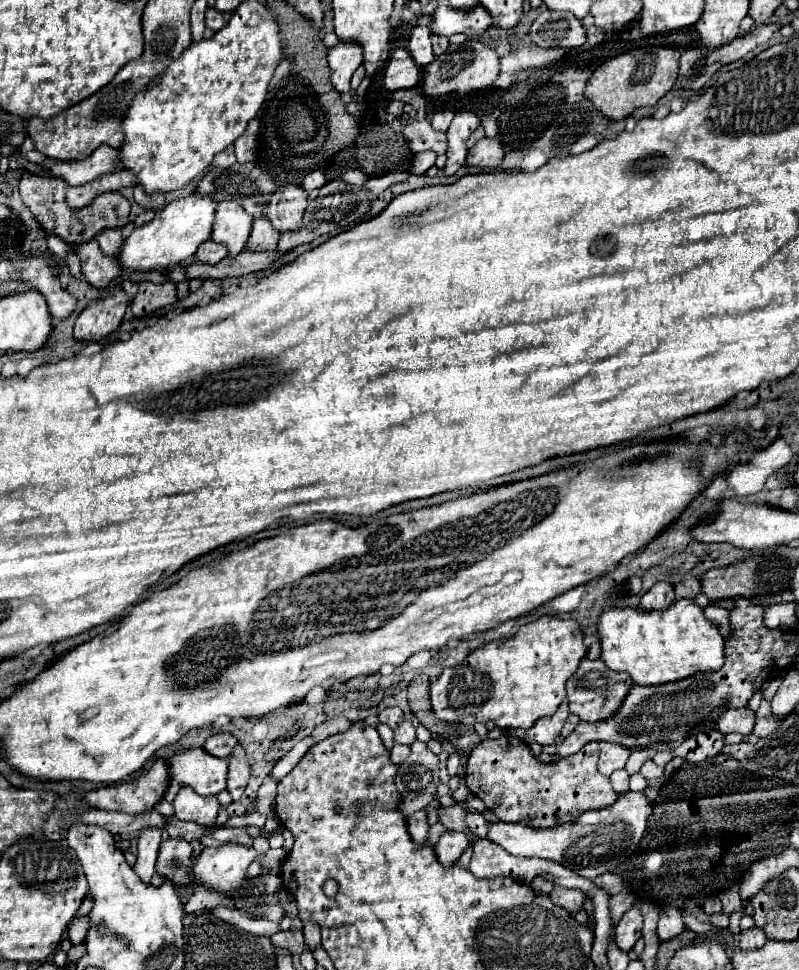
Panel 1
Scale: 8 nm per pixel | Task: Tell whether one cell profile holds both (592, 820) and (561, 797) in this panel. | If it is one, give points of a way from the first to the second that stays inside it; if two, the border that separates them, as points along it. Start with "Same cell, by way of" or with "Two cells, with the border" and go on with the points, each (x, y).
Two cells, with the border (498, 820), (518, 822), (530, 827), (549, 829), (575, 821), (578, 815), (586, 811), (610, 807), (610, 805), (614, 805), (618, 800), (619, 795)

